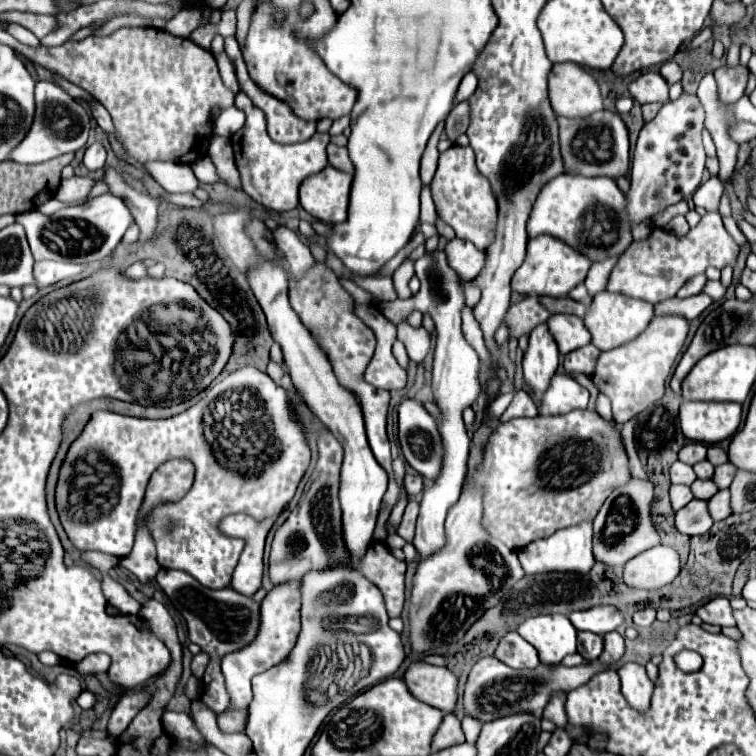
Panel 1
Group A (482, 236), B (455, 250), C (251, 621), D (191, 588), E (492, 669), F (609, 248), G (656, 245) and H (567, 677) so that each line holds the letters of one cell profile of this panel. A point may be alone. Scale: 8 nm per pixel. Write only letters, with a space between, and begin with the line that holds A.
A
B
C D
E H
F
G

